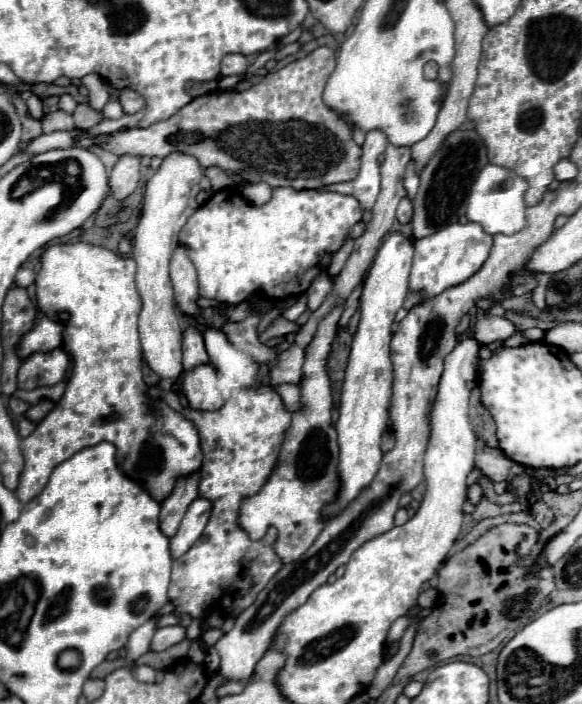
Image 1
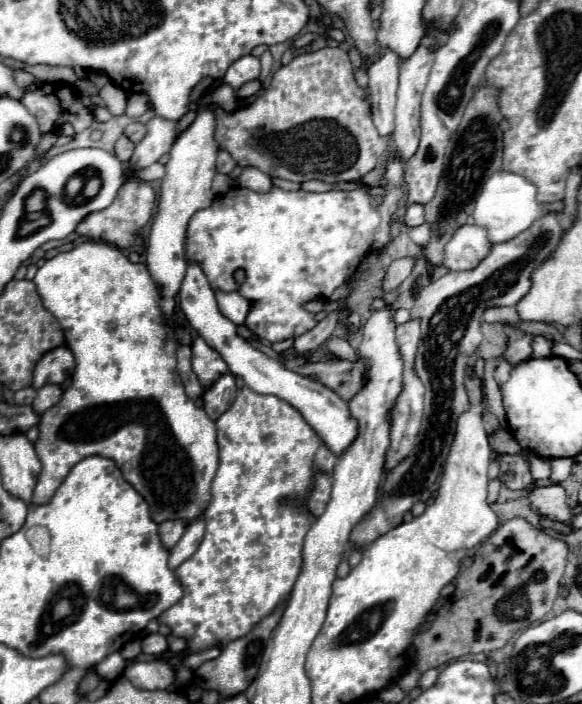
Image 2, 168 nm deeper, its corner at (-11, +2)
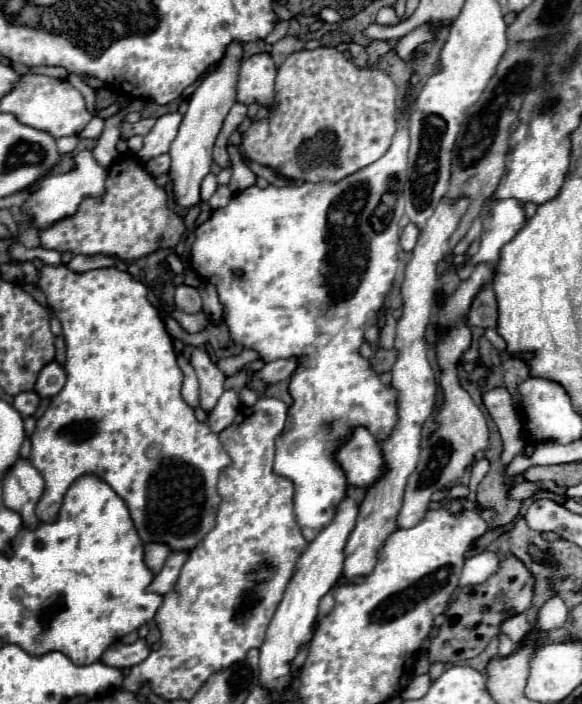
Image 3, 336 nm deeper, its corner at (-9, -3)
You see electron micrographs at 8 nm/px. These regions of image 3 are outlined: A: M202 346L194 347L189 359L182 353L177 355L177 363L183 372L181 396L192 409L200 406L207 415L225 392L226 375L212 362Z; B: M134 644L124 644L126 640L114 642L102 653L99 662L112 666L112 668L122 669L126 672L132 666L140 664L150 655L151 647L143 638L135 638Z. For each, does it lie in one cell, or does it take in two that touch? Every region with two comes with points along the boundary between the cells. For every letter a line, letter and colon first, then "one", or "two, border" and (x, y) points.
A: two, border (189, 359), (189, 363), (198, 380), (199, 405)
B: one

